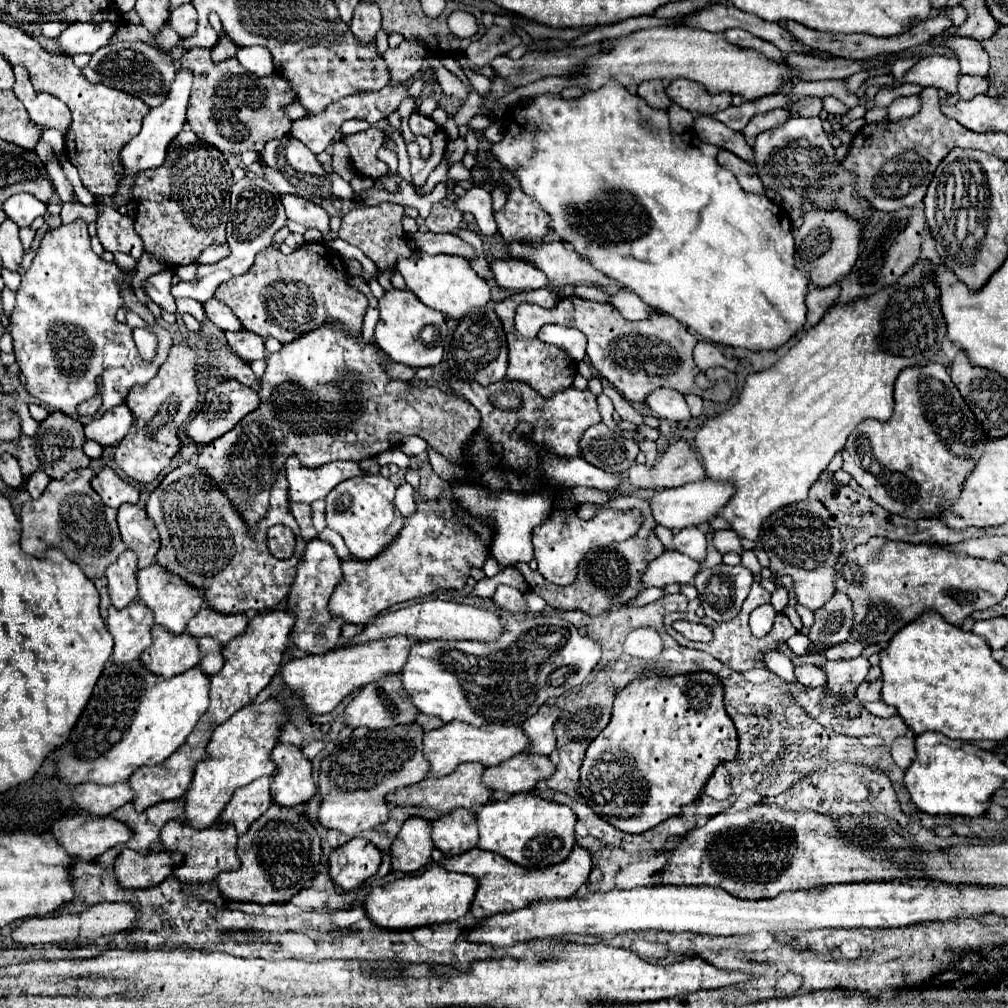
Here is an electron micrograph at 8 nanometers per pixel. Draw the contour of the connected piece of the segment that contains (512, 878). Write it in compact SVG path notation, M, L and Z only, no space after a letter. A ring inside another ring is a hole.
M575 844L569 860L553 864L553 868L521 868L511 860L505 860L503 856L485 852L481 848L473 848L465 854L443 858L441 864L451 872L471 874L479 880L479 888L471 904L471 914L479 920L485 920L485 916L495 916L497 912L515 912L517 908L527 908L531 902L541 898L573 896L579 890L579 886L583 886L589 878L589 872L593 868L593 854L591 850Z

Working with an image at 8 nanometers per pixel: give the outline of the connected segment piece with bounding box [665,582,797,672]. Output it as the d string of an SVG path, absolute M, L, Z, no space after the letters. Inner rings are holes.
M755 582L755 584L751 586L751 592L749 592L747 600L745 600L745 602L743 602L743 606L741 606L741 612L739 612L733 620L729 620L729 622L715 622L715 620L709 620L707 616L699 618L699 616L697 616L697 614L693 614L693 612L685 612L685 614L677 614L677 612L673 612L673 614L667 614L667 618L665 618L667 632L669 632L669 634L671 634L671 636L681 644L681 646L689 646L689 648L703 650L703 652L707 652L707 654L715 656L717 660L725 662L727 666L731 666L731 668L733 668L733 670L737 670L737 672L745 672L745 670L751 670L751 668L765 668L765 664L763 664L763 660L761 660L761 652L763 652L763 650L775 650L775 648L777 648L777 642L785 642L789 636L797 634L795 626L789 622L789 618L787 618L785 614L777 614L777 618L775 618L775 624L773 624L771 632L769 632L769 634L765 634L763 638L755 638L755 636L751 634L749 624L747 624L749 614L751 614L757 606L761 606L761 604L769 602L769 596L771 596L771 594L769 594L769 592L767 592L759 582ZM675 620L689 620L689 622L699 622L699 624L707 626L707 628L713 632L713 640L711 640L711 642L707 642L707 644L687 640L685 636L681 636L679 632L675 632L675 630L671 628L671 624L673 624Z

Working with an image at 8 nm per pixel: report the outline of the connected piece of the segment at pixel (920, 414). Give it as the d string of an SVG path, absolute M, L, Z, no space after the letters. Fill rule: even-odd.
M929 364L925 368L903 368L895 380L895 410L887 422L863 420L847 438L843 452L843 470L849 472L869 496L887 512L905 518L929 518L937 516L939 508L957 498L965 474L979 460L987 438L977 424L973 412L955 388L949 372L941 364Z

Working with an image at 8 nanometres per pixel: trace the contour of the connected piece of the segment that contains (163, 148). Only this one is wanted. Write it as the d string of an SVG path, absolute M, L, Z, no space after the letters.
M179 68L165 102L147 112L147 116L143 118L143 130L133 140L129 140L125 144L125 148L121 150L121 162L127 170L125 174L139 174L147 168L157 168L163 164L165 154L167 154L167 146L183 130L185 110L187 110L189 94L191 94L191 84L193 84L193 72L189 72L189 68Z

